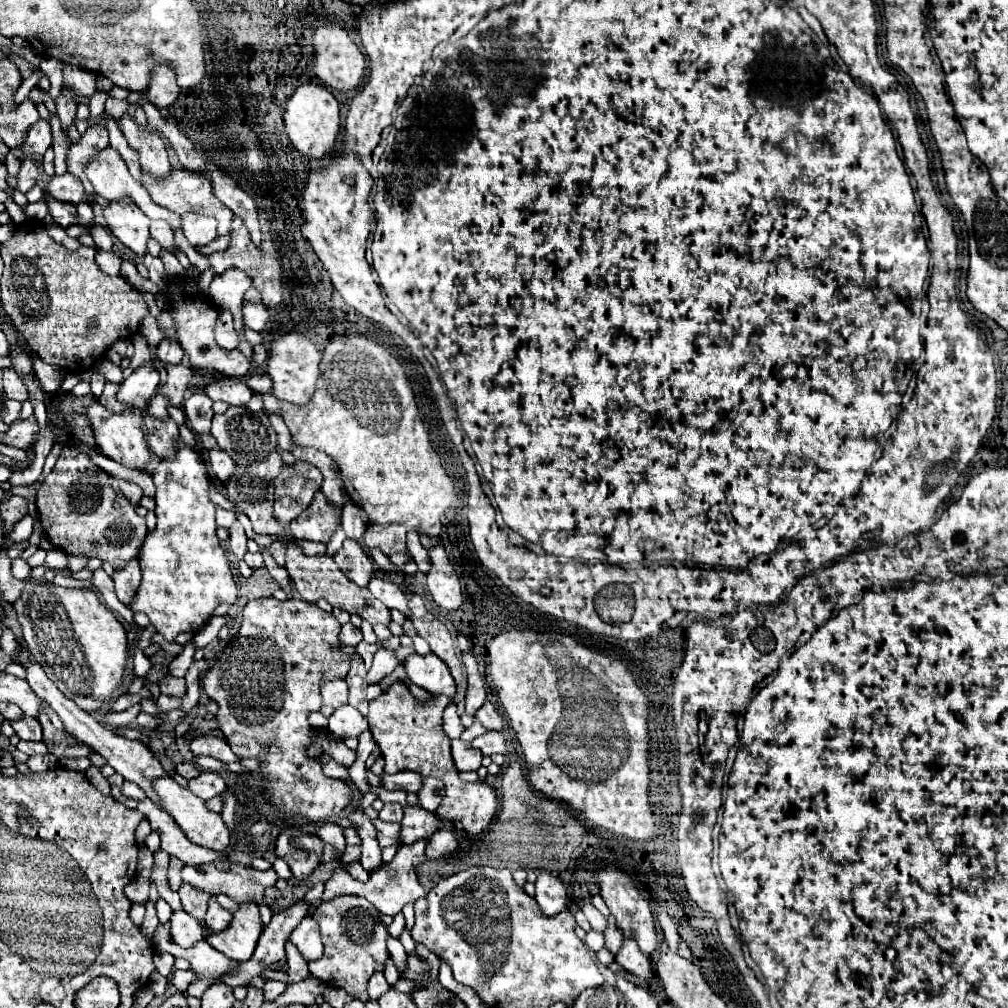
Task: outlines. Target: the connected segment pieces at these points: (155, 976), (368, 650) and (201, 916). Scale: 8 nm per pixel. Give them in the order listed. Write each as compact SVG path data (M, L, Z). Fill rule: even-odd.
M153 971L151 977L149 977L149 989L151 989L155 995L163 995L167 983L169 983L169 981L167 981L159 971Z
M364 640L361 641L355 647L356 652L358 654L360 654L361 656L363 656L363 661L364 661L364 665L365 665L366 670L369 670L370 669L370 667L372 665L372 661L373 661L374 654L380 648L382 648L380 642L377 642L375 644L369 644L367 642L365 642Z
M183 883L177 893L179 893L179 897L181 897L183 909L201 923L203 935L209 937L209 935L211 935L211 929L205 925L205 911L207 911L207 901L209 901L211 895L203 893L203 891L197 891L195 887L191 887L191 885L187 885L187 883Z

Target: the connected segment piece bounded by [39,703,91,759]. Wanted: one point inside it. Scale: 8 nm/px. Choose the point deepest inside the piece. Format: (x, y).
(61, 744)

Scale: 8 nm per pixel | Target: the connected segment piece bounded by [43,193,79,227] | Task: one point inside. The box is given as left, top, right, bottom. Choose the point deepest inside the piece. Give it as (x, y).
(65, 214)

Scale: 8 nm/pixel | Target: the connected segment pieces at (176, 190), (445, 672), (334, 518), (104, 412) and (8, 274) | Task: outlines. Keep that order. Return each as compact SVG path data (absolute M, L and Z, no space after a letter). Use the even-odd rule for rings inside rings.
M173 169L173 173L163 179L163 183L155 183L155 179L151 179L149 175L143 175L143 183L153 199L153 203L169 209L171 213L177 213L177 215L187 215L187 213L197 213L197 215L207 215L207 217L215 217L217 223L219 223L219 229L217 233L219 235L227 235L229 231L229 223L233 221L233 213L223 207L223 203L219 203L219 199L215 197L213 193L213 183L211 179L207 179L203 173L199 171L189 171L189 169Z
M409 655L405 659L405 669L417 687L423 687L433 695L455 695L455 681L449 673L449 667L437 655Z
M317 491L313 503L291 521L291 535L295 539L309 539L309 541L321 541L327 543L341 521L339 511L327 501L327 497Z
M95 399L85 409L85 417L91 423L97 449L103 455L107 455L107 457L111 457L111 459L127 465L129 469L147 471L147 463L151 459L151 451L149 451L145 435L143 435L143 415L141 415L141 409L125 409L121 413L113 413L105 405L101 405L99 399Z
M25 221L15 227L15 233L9 241L1 245L1 257L5 263L1 279L1 303L3 311L9 315L11 323L19 329L27 345L49 365L71 369L71 373L81 373L99 363L109 345L119 339L129 339L139 331L143 317L149 315L149 305L145 295L131 287L123 277L105 275L95 263L97 249L81 245L75 251L59 245L41 221ZM89 319L97 321L95 329L89 329Z

